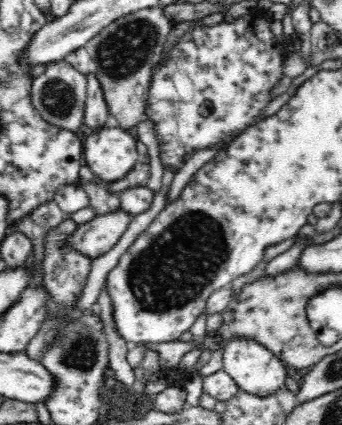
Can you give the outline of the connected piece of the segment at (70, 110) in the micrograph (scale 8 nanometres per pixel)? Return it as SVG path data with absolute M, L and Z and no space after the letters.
M63 59L53 65L48 65L46 73L35 78L32 88L32 103L45 122L59 129L67 130L67 132L76 133L84 125L87 87L88 77Z

